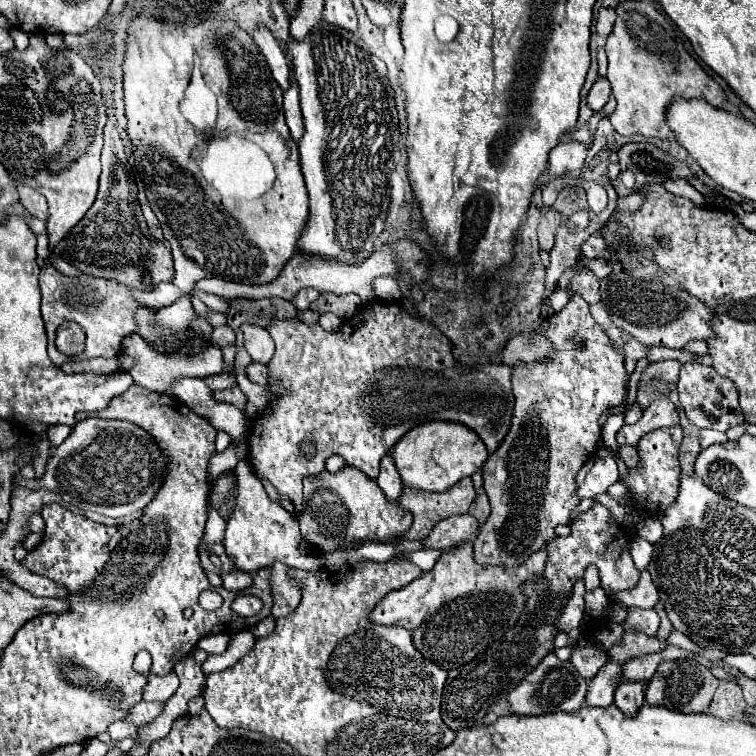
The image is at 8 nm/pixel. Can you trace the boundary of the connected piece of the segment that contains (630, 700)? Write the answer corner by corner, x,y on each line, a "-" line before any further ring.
625,681
617,687
615,691
615,705
625,713
625,715
637,715
637,711
643,705
645,697
645,687
639,681

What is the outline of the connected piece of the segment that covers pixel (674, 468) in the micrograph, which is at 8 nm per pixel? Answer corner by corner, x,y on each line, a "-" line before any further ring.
675,425
675,427
667,427
667,429
655,429
655,431
643,435
643,439
637,445
639,455
641,455
641,467
629,469
627,489
635,491
635,499
641,507
645,505
647,511
657,511
651,515
659,515
661,511
665,511
677,497
679,479
681,479
681,467
677,461
677,453
679,453
681,439
683,439
683,431
679,425

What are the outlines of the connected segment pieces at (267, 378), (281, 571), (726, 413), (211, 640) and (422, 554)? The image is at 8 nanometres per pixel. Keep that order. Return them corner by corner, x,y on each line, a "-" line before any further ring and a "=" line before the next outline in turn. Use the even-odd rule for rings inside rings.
249,363
245,371
247,371
249,381
253,381
253,383
259,383
259,385
271,383
271,373
269,373
269,367
265,363
=
283,563
271,565
271,593
273,593
273,617
285,617
293,613
301,601
301,589
287,577
=
685,363
679,373
677,381
679,401
685,409
687,419
699,427
699,429
715,429
715,431
727,431
735,425
741,425
745,421
741,407
739,407
739,395
733,385
733,381
721,377
715,373
713,367
701,365
701,363
=
209,635
209,637
203,637
197,647
207,651
207,653
223,653
229,645
229,637
227,635
=
421,549
421,551
415,551
415,553
409,553
407,557
413,561
413,563
417,563
423,571
429,571
435,563
437,563
437,559
439,559
439,555
441,555
441,551
437,551
437,549

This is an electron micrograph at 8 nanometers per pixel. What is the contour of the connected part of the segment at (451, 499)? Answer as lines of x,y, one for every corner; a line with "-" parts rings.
471,477
461,479
453,489
445,493
425,493
421,489
405,489
401,493
401,505
413,513
413,525
399,539
423,539
443,519
451,515
463,515
475,501
475,489

